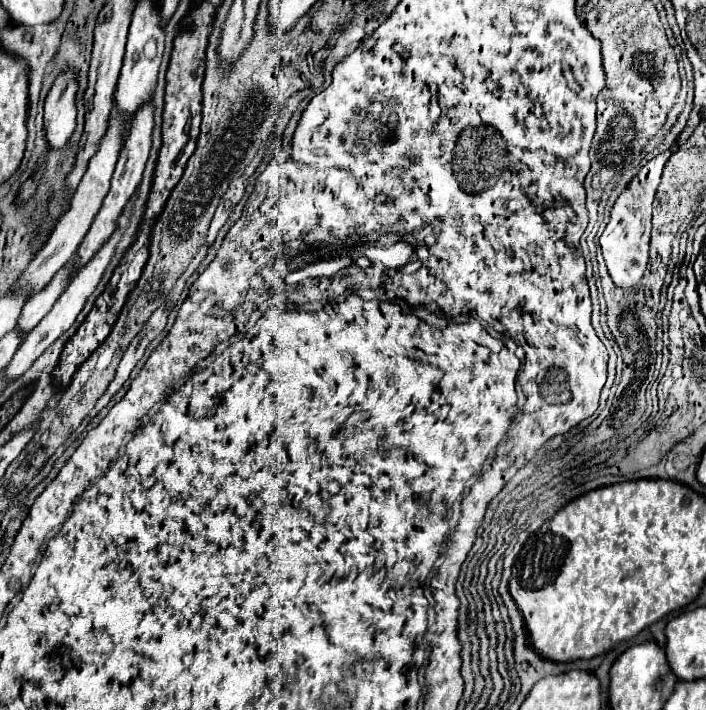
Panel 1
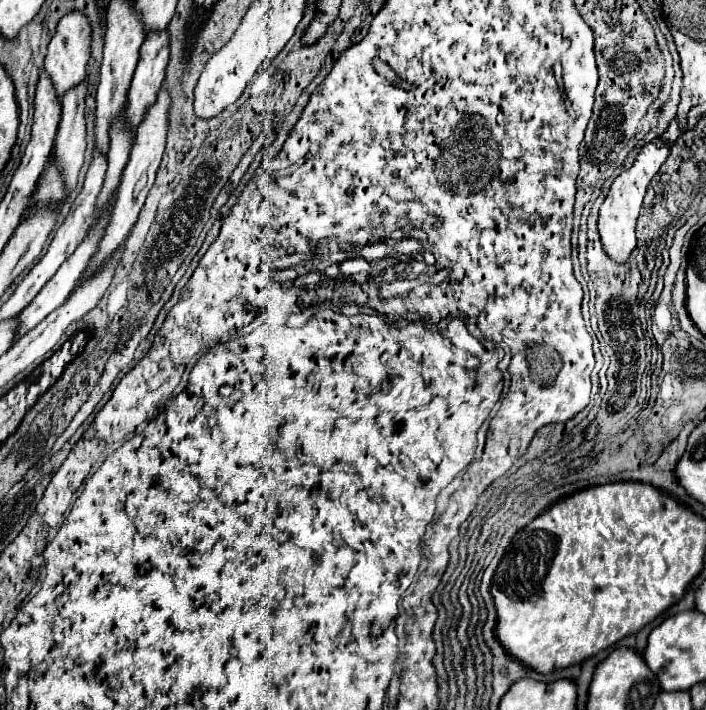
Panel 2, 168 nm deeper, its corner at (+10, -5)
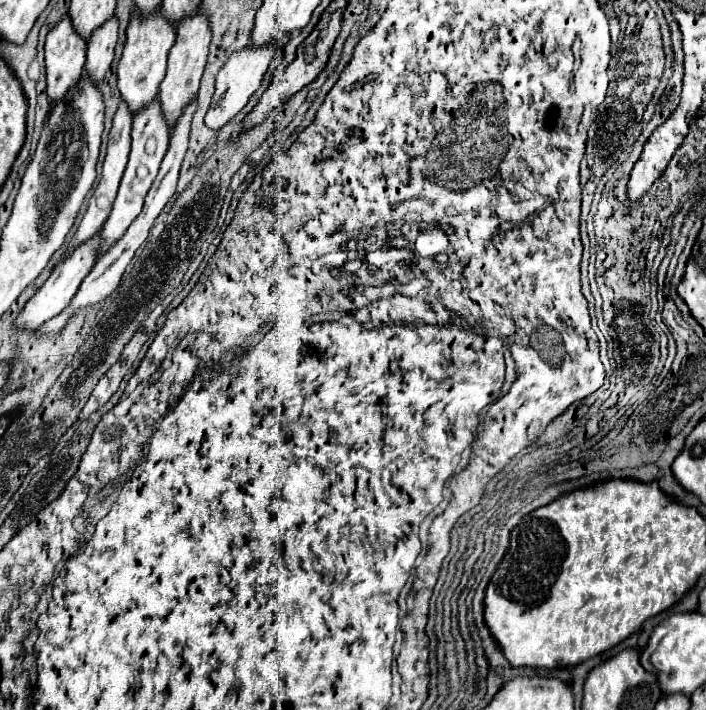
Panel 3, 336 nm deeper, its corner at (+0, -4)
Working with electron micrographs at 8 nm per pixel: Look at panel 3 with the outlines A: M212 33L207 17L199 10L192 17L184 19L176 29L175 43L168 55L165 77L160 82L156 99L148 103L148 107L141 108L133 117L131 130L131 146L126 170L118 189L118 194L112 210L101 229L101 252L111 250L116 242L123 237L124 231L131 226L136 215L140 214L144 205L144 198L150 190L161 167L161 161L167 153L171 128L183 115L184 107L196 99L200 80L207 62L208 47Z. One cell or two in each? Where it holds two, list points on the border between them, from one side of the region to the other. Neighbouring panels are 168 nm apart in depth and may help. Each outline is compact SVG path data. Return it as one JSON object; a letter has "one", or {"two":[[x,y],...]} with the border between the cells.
{"A":{"two":[[157,98],[160,103],[161,117],[170,128]]}}

